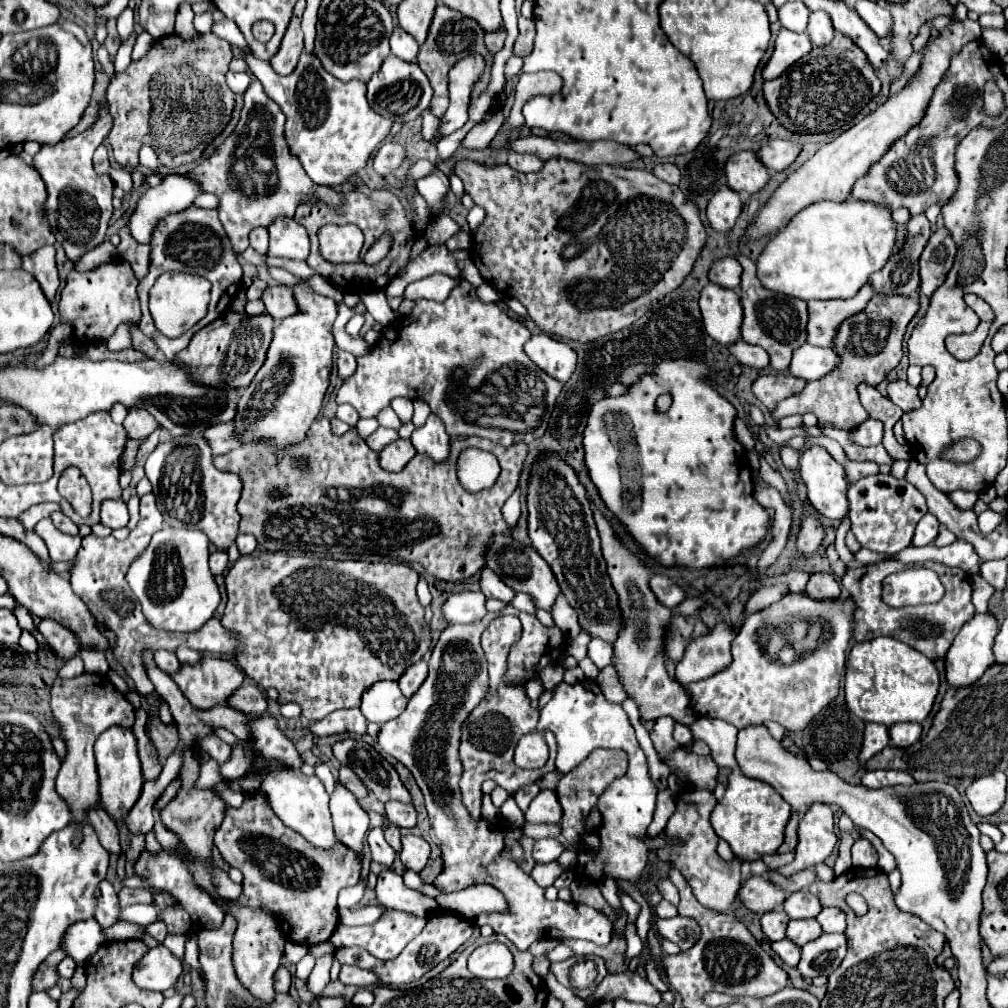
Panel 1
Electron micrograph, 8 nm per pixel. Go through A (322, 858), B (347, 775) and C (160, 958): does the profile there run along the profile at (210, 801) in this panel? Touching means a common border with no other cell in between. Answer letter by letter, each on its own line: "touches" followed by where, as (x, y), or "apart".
A: touches (219, 826)
B: apart
C: apart

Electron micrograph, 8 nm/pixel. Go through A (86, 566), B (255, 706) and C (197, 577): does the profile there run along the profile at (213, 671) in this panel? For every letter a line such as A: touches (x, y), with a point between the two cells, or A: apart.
A: touches (218, 654)
B: touches (235, 692)
C: apart

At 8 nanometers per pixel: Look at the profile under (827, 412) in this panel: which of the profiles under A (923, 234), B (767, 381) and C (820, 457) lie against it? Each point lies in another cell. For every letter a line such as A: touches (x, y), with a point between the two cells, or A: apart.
A: touches (896, 294)
B: touches (789, 396)
C: apart

